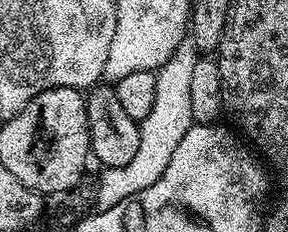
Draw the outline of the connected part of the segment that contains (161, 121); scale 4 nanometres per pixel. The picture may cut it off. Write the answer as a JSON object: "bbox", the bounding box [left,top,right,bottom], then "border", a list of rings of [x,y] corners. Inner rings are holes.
{"bbox":[96,37,200,211],"border":[[[188,37],[174,50],[172,57],[156,72],[156,102],[152,105],[152,113],[144,117],[140,124],[140,149],[132,161],[123,167],[108,167],[96,179],[98,185],[97,210],[107,211],[112,205],[120,205],[128,197],[148,189],[148,185],[156,185],[162,179],[164,169],[168,169],[168,161],[172,161],[172,153],[176,153],[176,145],[184,141],[184,133],[195,126],[192,117],[191,82],[192,69],[200,58],[200,52]]]}

